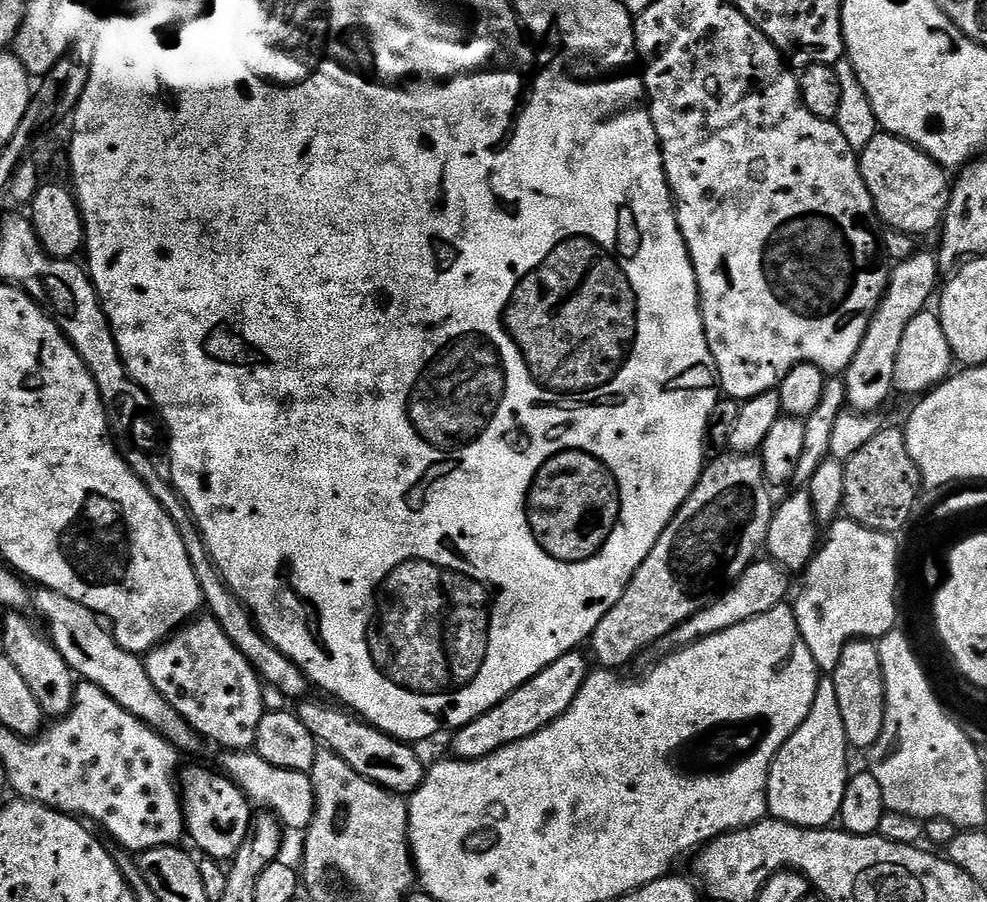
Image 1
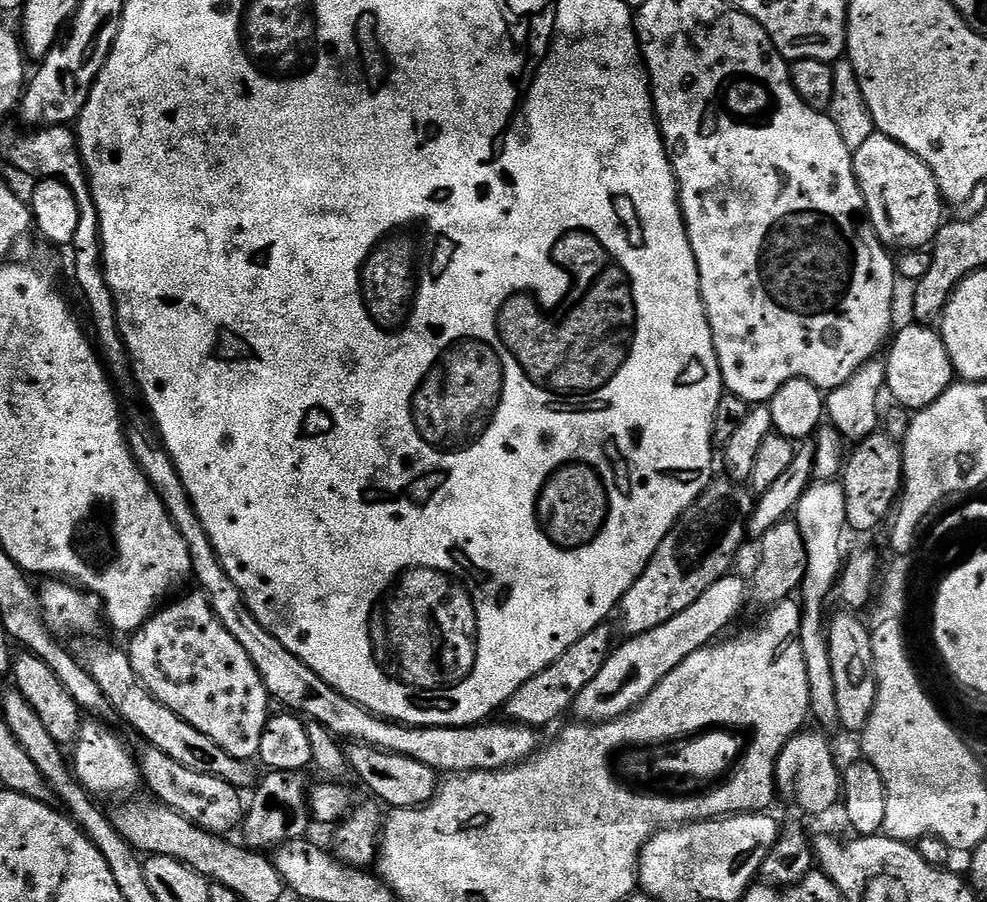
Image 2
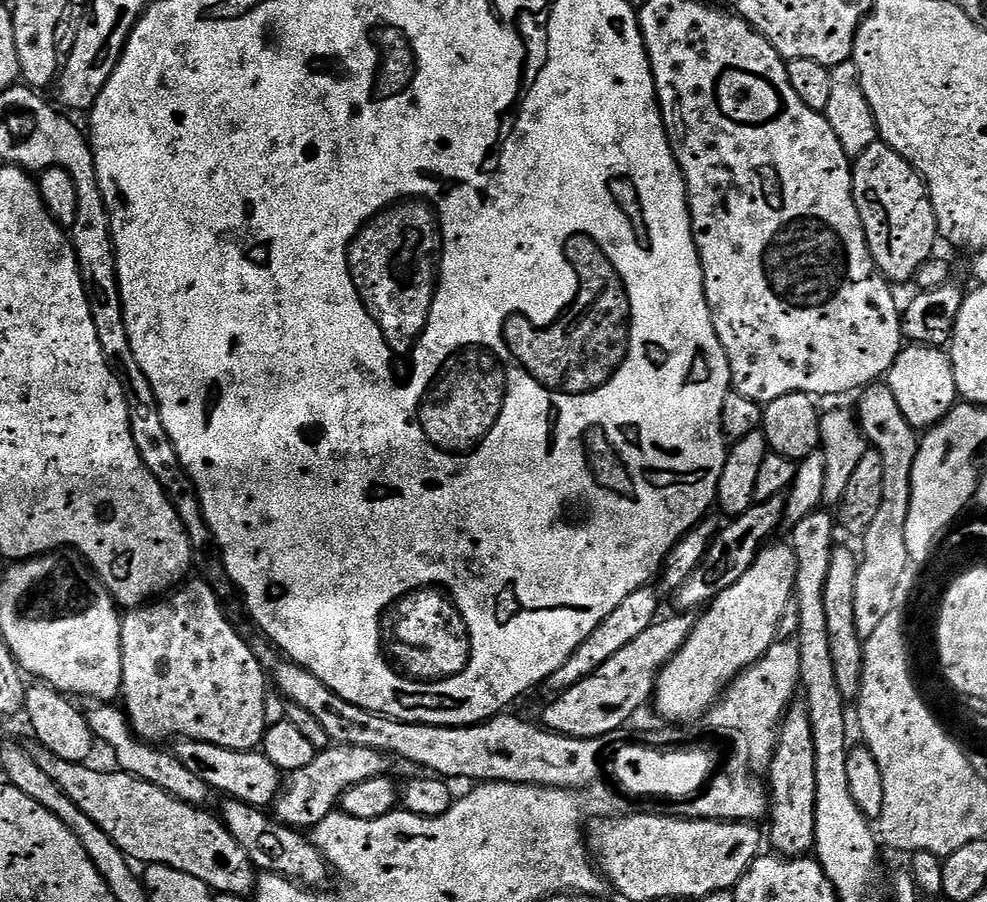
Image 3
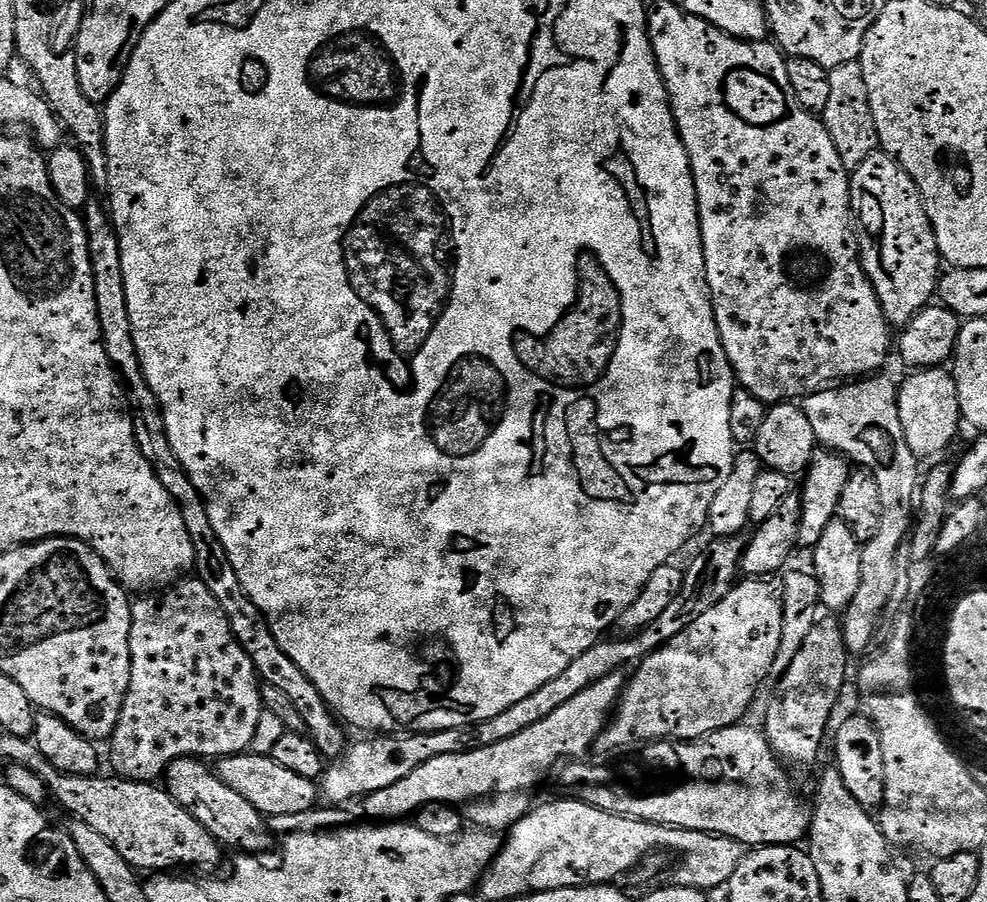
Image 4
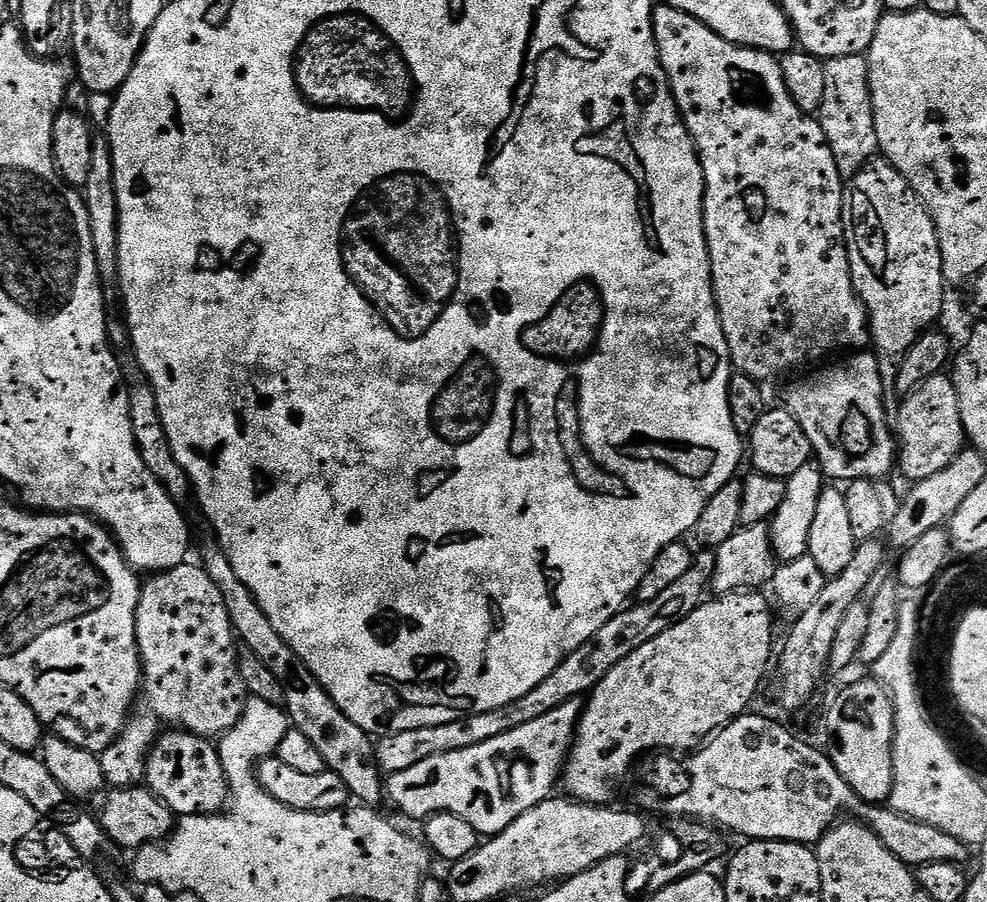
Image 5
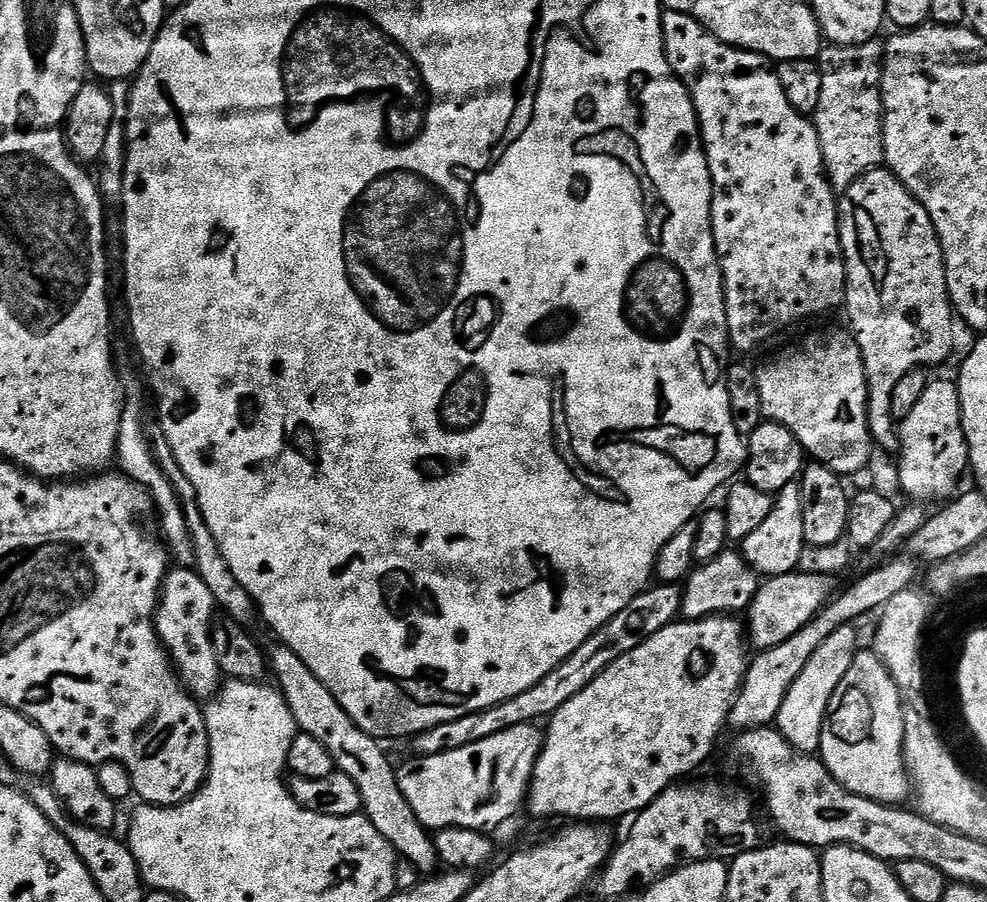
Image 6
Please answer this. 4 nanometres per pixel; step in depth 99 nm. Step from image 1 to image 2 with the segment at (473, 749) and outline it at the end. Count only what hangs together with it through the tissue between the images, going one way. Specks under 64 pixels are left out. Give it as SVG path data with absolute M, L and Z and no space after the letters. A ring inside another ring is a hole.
M603 623L590 630L590 634L582 634L582 638L578 638L578 642L570 646L570 650L563 652L555 662L546 666L542 674L534 674L534 678L522 682L522 686L518 686L514 694L510 694L506 705L507 719L517 724L525 724L528 728L543 730L559 716L564 716L567 712L569 715L578 694L582 694L582 690L586 690L586 686L594 682L598 670L602 670L602 666L608 661L610 649L613 647L612 632L608 627L607 623Z

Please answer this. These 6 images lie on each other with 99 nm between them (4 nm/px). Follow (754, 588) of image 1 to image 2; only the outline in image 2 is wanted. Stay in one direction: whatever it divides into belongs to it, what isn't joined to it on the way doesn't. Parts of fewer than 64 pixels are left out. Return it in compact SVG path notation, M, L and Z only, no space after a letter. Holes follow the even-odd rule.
M729 574L714 582L714 586L710 586L710 590L694 602L694 606L688 606L670 622L664 622L646 634L627 639L618 652L613 651L602 670L598 670L594 682L578 694L574 705L575 719L589 724L603 724L605 720L624 716L641 704L682 661L690 658L690 654L709 647L717 638L723 637L723 632L739 618L744 599L750 596L749 581L747 584L736 575Z

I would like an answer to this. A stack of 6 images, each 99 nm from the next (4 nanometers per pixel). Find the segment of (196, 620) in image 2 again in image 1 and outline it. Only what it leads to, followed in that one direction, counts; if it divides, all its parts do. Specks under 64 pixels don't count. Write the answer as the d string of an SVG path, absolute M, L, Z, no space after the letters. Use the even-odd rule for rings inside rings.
M200 618L189 623L163 644L157 644L143 661L150 682L154 682L154 690L178 710L197 736L217 744L220 750L255 749L258 726L266 711L266 688L234 642L222 634L222 626L218 626L216 620Z

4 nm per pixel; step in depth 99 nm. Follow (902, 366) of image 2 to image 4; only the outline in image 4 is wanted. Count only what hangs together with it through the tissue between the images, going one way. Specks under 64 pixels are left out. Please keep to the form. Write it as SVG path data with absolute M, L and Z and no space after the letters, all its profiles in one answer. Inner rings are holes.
M944 366L922 368L913 371L911 375L905 384L899 385L896 398L904 440L917 458L936 456L951 446L952 439L959 434L960 424L962 425L956 383L951 371Z

